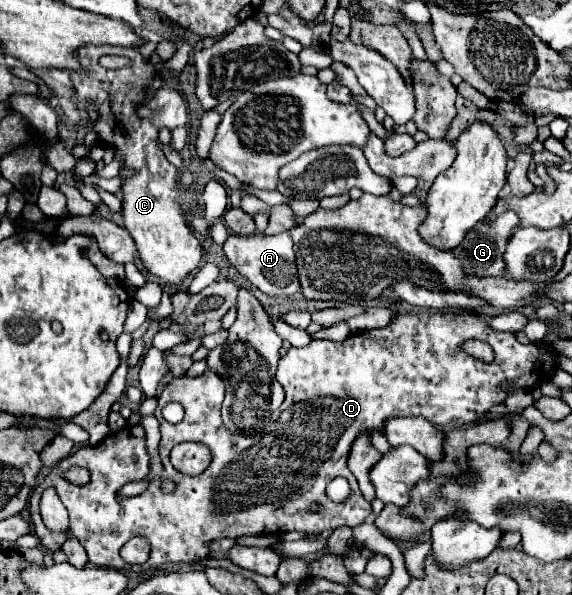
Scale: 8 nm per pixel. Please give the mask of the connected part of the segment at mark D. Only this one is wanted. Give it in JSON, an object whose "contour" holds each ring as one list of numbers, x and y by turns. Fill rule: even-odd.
{"contour":[[408,313,398,315,388,327,384,329,372,329,372,331,360,331,352,333,348,339,336,343,328,339,312,341,306,347,290,347,288,353,280,359,276,379,284,387,284,403,272,413,270,421,270,433,262,433,260,437,252,439,238,439,238,435,232,435,222,419,220,419,220,405,224,399,224,381,220,381,220,375,214,369,206,369,200,377,176,377,172,379,164,391,158,397,156,407,156,419,160,421,160,461,164,465,166,477,176,481,176,491,170,495,164,495,160,491,160,481,150,481,148,491,144,491,138,497,128,499,116,499,116,493,130,481,146,479,150,473,150,455,146,449,146,437,144,429,140,425,126,425,124,429,110,433,100,445,96,447,80,447,66,459,62,459,56,467,50,469,46,479,36,485,30,497,30,515,34,525,34,535,40,539,42,547,50,551,58,551,60,545,68,535,74,535,76,539,82,539,82,545,88,553,88,561,98,567,112,567,112,569,126,569,126,571,146,571,156,569,162,563,196,563,208,557,210,541,216,541,220,537,244,537,244,535,262,535,262,533,286,533,286,531,304,531,304,533,322,533,326,529,336,529,342,525,358,527,368,517,370,505,362,497,358,489,356,477,352,477,346,459,348,449,352,447,352,441,356,439,356,433,364,429,368,437,372,431,382,431,384,421,388,417,410,417,420,415,426,417,430,423,438,427,446,427,452,423,452,427,462,427,466,423,478,421,484,413,488,413,494,405,500,405,506,401,510,389,500,387,500,383,508,381,510,385,532,391,548,377,552,379,556,371,556,351,552,345,540,341,540,343,528,343,522,345,516,341,514,333,502,333,492,329,482,317,476,313],[468,339,478,339,488,345,492,345,494,359,492,363,486,363,482,359,476,359,468,355,462,349,462,343],[168,401,180,401,186,409,186,415,180,423,172,425,162,417,162,407],[182,441,198,441,204,443,212,451,212,463,208,469,196,477,184,475,176,471,168,459,170,449,176,443],[80,465,90,471,90,483,76,487,62,479,62,473,72,467],[334,477,346,477,350,483,350,497,336,503,326,495,326,487],[54,485,58,489,60,501,70,513,70,529,68,533,52,533,44,527,38,501,46,487],[312,505,322,505,320,513,312,513],[142,535,148,537,152,543,150,559,142,565,130,565,120,557,120,547,130,541,132,537]]}

